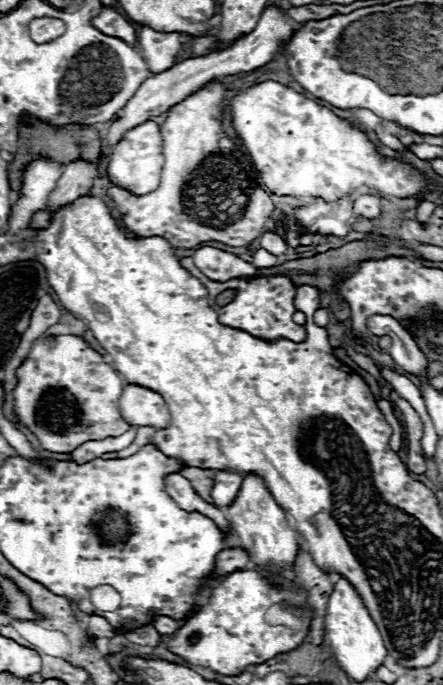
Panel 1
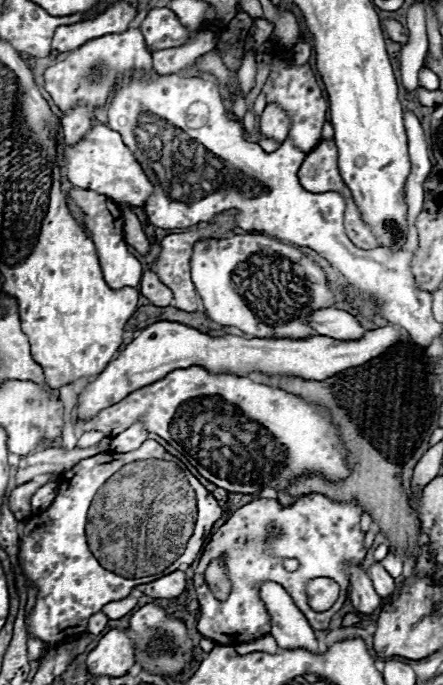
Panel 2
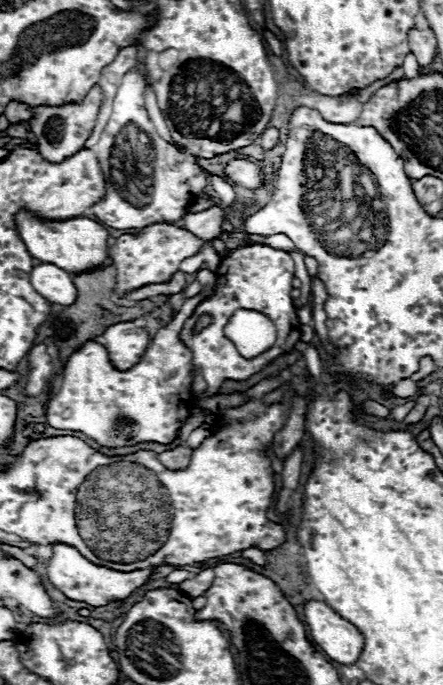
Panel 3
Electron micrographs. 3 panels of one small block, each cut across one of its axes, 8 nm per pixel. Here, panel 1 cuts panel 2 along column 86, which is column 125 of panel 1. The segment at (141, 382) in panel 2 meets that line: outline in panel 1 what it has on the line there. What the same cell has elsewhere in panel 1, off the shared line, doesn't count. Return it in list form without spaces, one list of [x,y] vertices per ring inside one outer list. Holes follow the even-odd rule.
[[[138,384],[124,386],[118,408],[122,418],[132,426],[166,428],[170,422],[164,398],[158,392]]]

